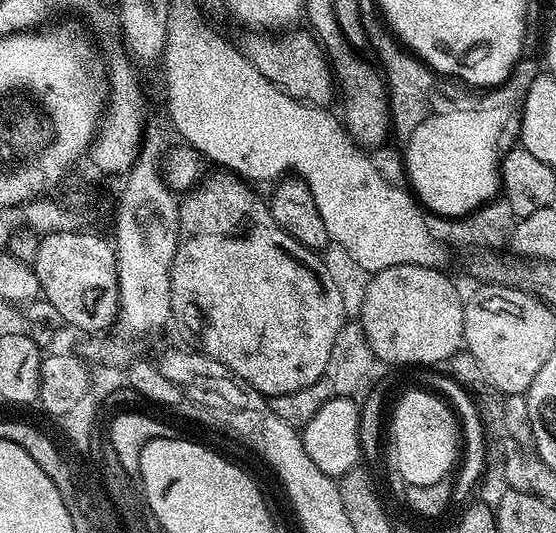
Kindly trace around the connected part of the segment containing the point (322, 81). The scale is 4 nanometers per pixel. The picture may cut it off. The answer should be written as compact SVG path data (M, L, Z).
M285 31L281 37L249 37L243 44L245 58L253 64L271 83L275 83L296 101L306 101L309 105L328 106L335 90L335 78L327 64L327 58L312 32L293 33Z

